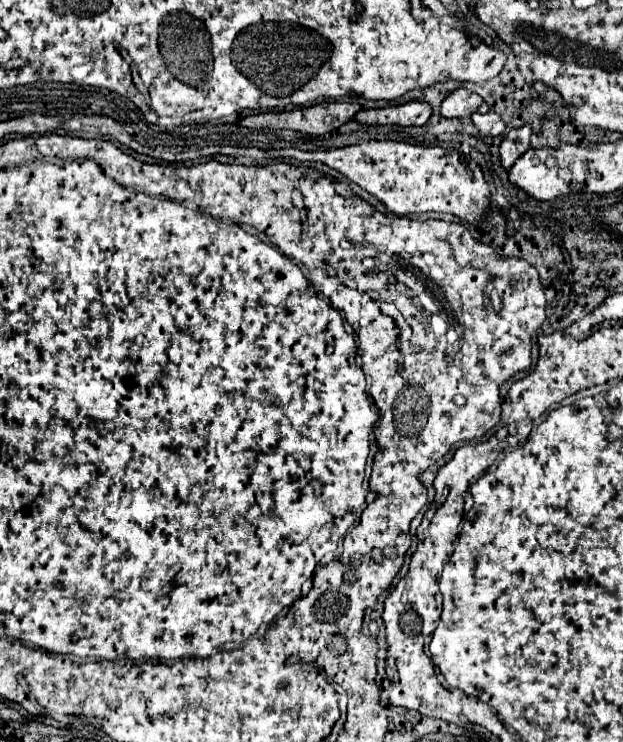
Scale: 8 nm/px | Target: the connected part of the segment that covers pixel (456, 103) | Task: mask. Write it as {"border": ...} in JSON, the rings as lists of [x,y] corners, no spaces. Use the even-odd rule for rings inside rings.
{"border":[[[458,88],[446,96],[440,106],[440,114],[444,118],[464,118],[474,112],[488,112],[488,104],[474,92],[466,88]]]}

